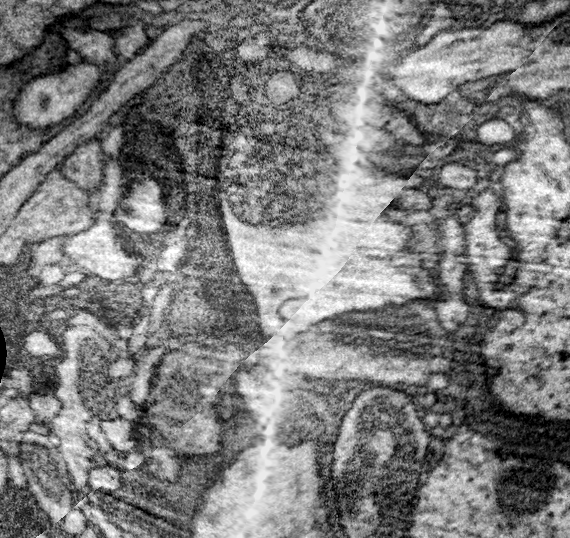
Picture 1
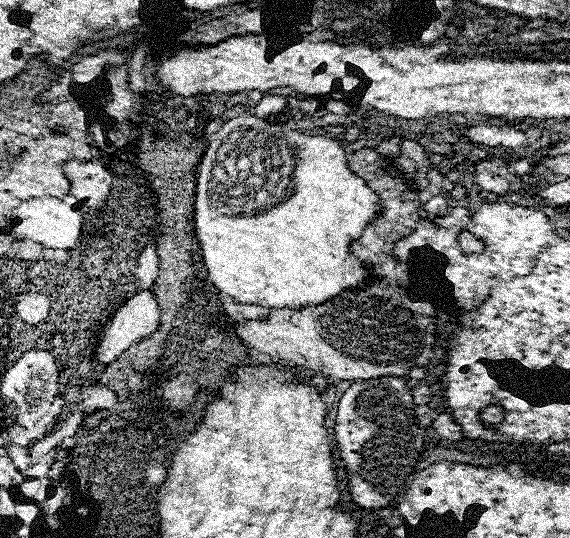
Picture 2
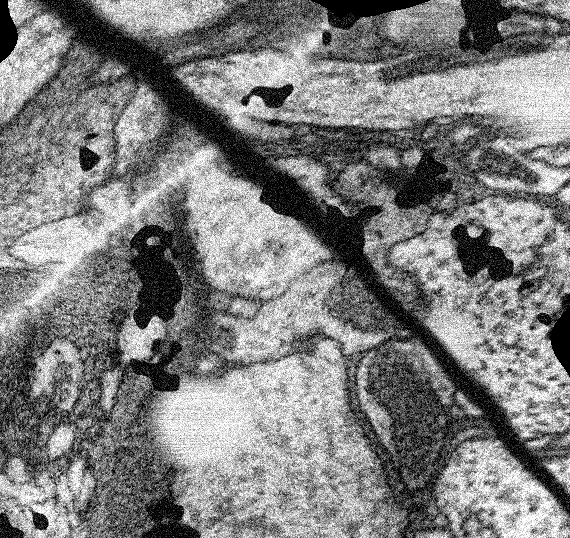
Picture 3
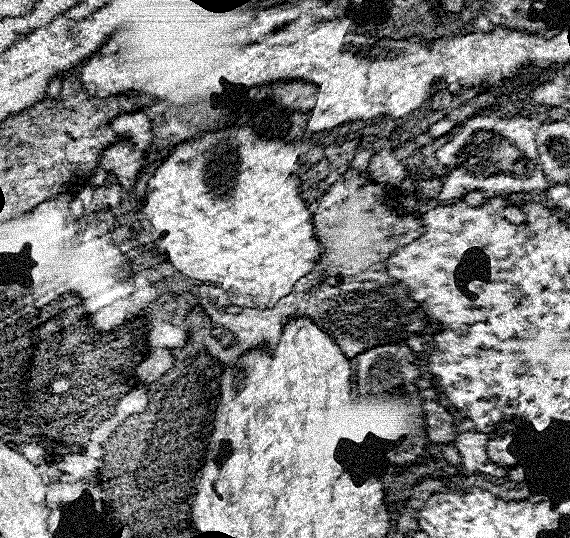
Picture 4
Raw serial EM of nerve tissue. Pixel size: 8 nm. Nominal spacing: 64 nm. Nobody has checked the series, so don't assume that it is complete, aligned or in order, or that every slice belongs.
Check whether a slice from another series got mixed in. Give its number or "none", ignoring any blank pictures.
none

